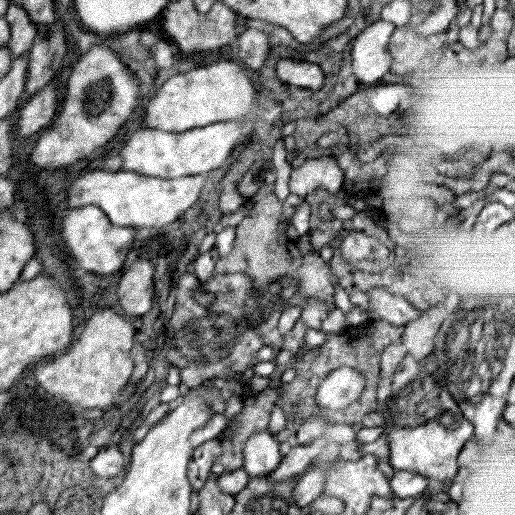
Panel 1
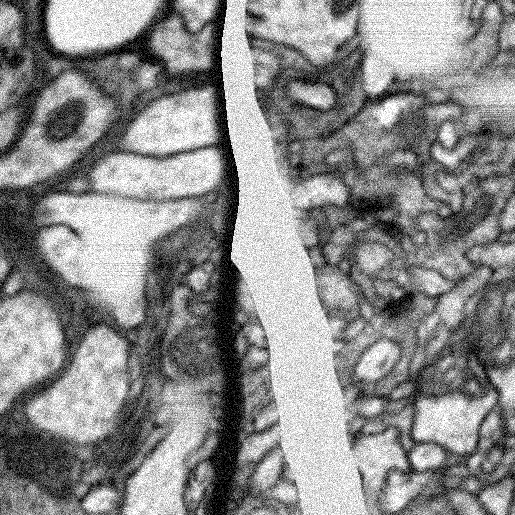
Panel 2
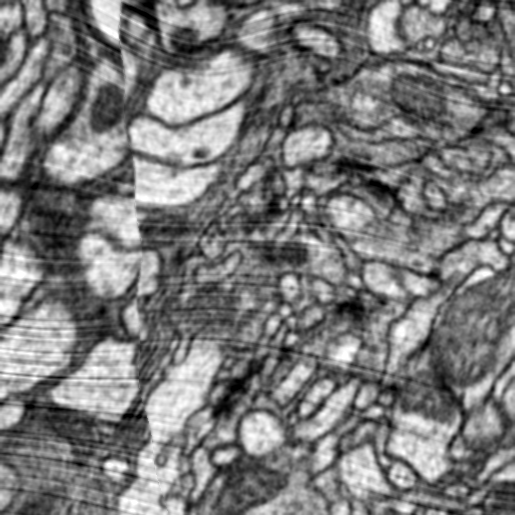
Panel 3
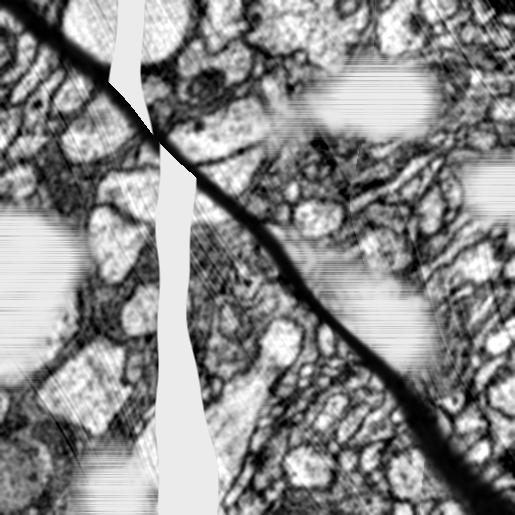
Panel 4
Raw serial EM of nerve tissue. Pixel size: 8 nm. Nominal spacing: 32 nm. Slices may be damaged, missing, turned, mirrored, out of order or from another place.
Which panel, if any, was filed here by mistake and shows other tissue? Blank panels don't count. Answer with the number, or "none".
none

